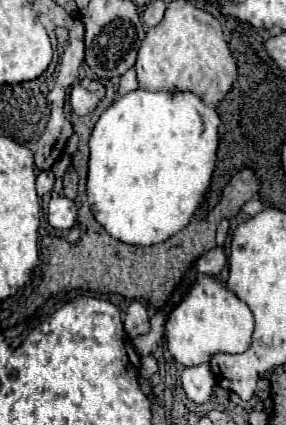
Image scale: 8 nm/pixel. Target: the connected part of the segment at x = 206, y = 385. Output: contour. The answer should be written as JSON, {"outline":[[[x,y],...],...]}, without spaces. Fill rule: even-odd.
{"outline":[[[208,364],[184,368],[180,378],[182,378],[182,388],[190,400],[202,404],[212,396],[212,386],[216,384],[216,380],[212,378]]]}

